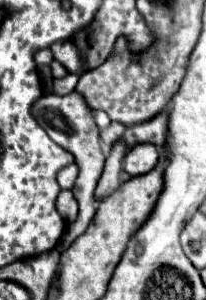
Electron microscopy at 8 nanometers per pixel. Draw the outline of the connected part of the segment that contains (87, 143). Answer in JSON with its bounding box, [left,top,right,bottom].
[33,93,105,251]

